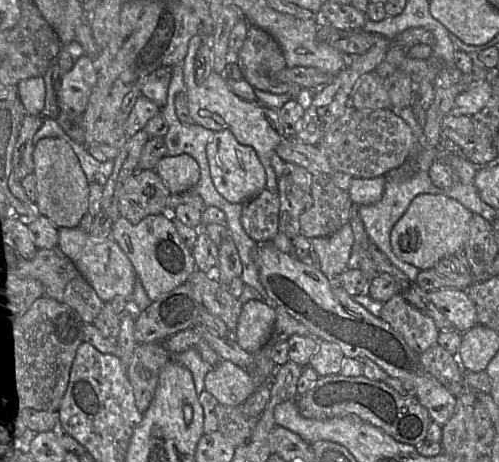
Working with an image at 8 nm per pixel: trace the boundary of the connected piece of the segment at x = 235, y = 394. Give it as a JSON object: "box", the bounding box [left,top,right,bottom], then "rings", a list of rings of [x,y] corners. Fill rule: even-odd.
{"box":[204,359,257,406],"rings":[[[220,359],[213,366],[204,383],[205,390],[227,406],[240,405],[257,389],[247,370],[226,359]]]}

